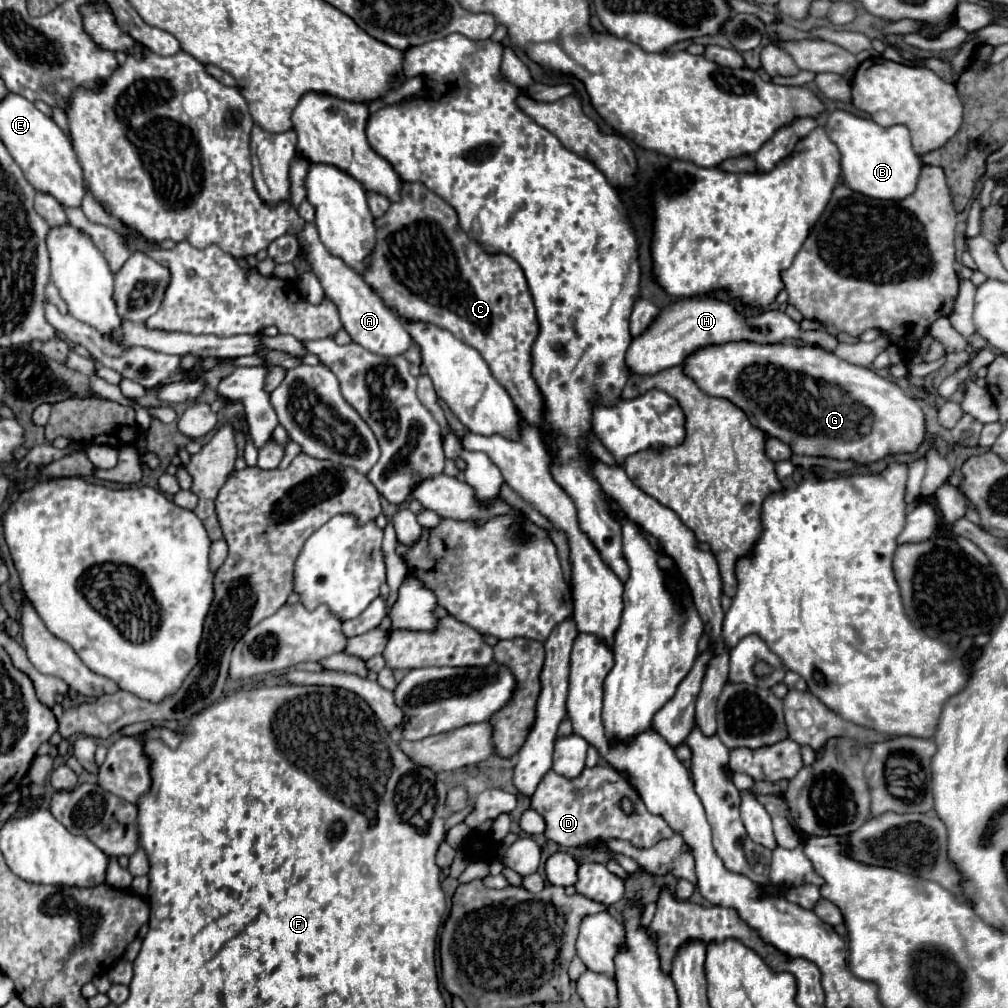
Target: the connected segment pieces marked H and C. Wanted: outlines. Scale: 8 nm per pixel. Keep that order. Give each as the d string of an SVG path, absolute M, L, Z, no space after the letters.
M692 297L676 301L660 311L656 321L646 333L636 337L626 351L626 365L632 373L654 375L664 369L682 365L684 359L700 347L722 345L728 341L752 341L760 345L778 343L784 339L800 339L810 345L818 345L826 351L834 351L838 341L824 331L802 331L800 323L792 321L782 311L762 311L756 315L738 313L732 303L722 303L712 297Z
M402 183L400 201L390 203L388 211L374 219L376 225L376 247L364 259L366 269L362 279L374 289L382 303L406 321L422 321L450 331L456 339L474 347L488 363L492 375L518 407L520 415L534 425L544 429L544 397L530 373L532 369L532 343L538 337L538 319L534 299L530 295L522 267L504 253L488 253L480 247L478 267L478 245L480 241L470 239L458 223L456 211L440 199L436 193L426 189L422 183Z

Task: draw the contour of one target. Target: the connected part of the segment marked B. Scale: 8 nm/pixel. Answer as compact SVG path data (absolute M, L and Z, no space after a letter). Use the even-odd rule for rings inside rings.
M836 109L826 121L828 137L838 145L842 155L842 179L852 191L874 199L904 199L914 193L922 169L920 157L914 153L910 133L904 125L880 127L872 119Z

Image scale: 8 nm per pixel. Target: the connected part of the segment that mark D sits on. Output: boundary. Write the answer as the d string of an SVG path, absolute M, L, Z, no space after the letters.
M602 765L584 769L580 777L572 781L548 771L532 795L532 809L546 819L546 837L562 847L592 845L596 839L626 839L636 847L646 849L656 845L660 839L674 835L662 817L646 811L640 797L636 797L636 801L640 801L640 813L632 813L632 817L620 813L620 797L624 797L624 793L628 793L628 789L612 777L612 769L604 769Z

